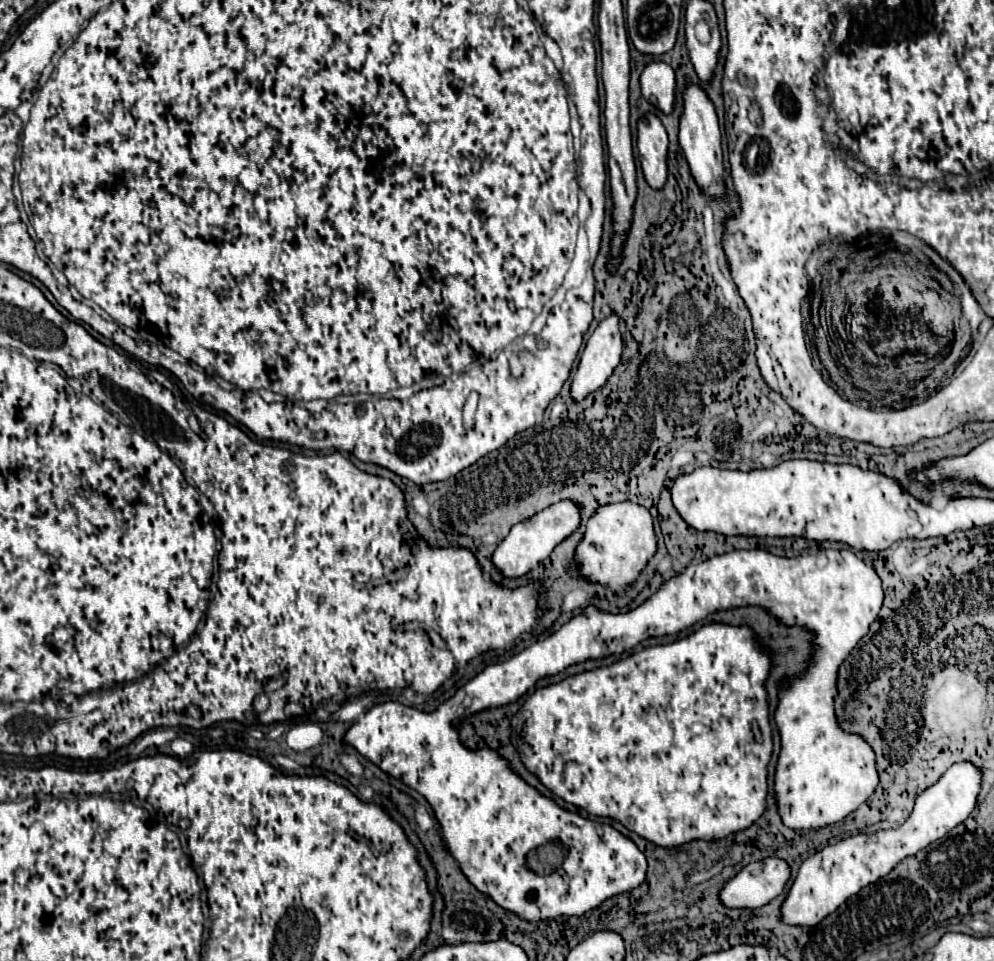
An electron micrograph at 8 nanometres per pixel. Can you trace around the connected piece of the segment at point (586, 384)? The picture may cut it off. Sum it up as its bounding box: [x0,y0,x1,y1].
[570,316,622,402]

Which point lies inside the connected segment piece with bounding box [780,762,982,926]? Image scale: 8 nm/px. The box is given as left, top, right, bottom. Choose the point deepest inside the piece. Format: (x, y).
(827, 879)

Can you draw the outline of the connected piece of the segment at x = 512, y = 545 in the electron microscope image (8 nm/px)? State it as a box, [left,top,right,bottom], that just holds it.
[492,500,582,578]

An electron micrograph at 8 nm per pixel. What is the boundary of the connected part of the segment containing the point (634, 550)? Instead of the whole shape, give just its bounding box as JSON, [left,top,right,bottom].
[574,502,656,592]

